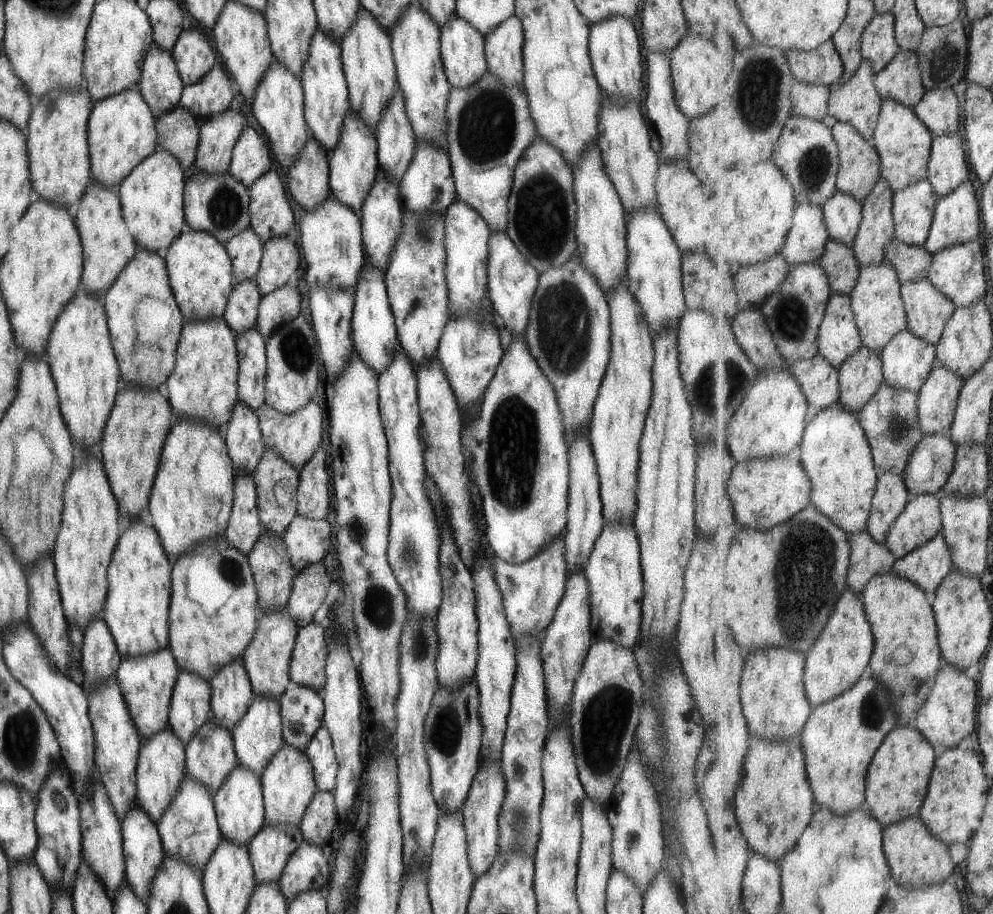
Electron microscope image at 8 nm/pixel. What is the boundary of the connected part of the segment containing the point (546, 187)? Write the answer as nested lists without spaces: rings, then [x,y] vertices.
[[[536,136],[519,156],[509,192],[506,236],[538,274],[561,267],[576,251],[576,207],[571,168],[553,146]]]

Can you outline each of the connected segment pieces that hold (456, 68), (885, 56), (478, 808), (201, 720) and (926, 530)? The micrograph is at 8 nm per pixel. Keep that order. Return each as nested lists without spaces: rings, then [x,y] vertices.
[[[455,15],[439,30],[439,51],[448,85],[467,89],[478,82],[487,69],[483,37]]]
[[[891,12],[877,14],[862,37],[862,56],[877,76],[890,66],[900,52]]]
[[[501,760],[480,762],[473,776],[460,814],[463,816],[463,828],[467,834],[467,859],[473,876],[477,879],[491,866],[499,844],[499,810],[505,798],[505,778],[501,770]]]
[[[180,670],[172,691],[168,711],[168,728],[183,742],[210,719],[210,687],[199,674]]]
[[[937,495],[911,497],[903,515],[895,522],[886,546],[897,559],[903,559],[926,546],[942,532],[942,510]]]

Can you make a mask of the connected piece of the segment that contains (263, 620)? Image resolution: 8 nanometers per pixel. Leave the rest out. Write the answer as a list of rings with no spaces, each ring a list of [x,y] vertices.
[[[285,607],[257,615],[257,628],[241,657],[255,696],[278,698],[283,694],[283,690],[289,684],[288,663],[297,630],[298,628],[286,614]]]

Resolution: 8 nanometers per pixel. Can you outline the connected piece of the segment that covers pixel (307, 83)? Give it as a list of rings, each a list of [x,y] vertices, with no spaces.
[[[316,27],[314,36],[311,38],[308,45],[308,56],[306,62],[303,64],[300,73],[300,86],[302,87],[302,98],[304,101],[304,118],[307,131],[315,138],[315,142],[330,154],[339,140],[339,130],[345,118],[345,112],[350,110],[348,104],[348,93],[346,88],[346,81],[342,72],[342,63],[340,60],[340,47],[330,35],[325,35],[318,27]]]

